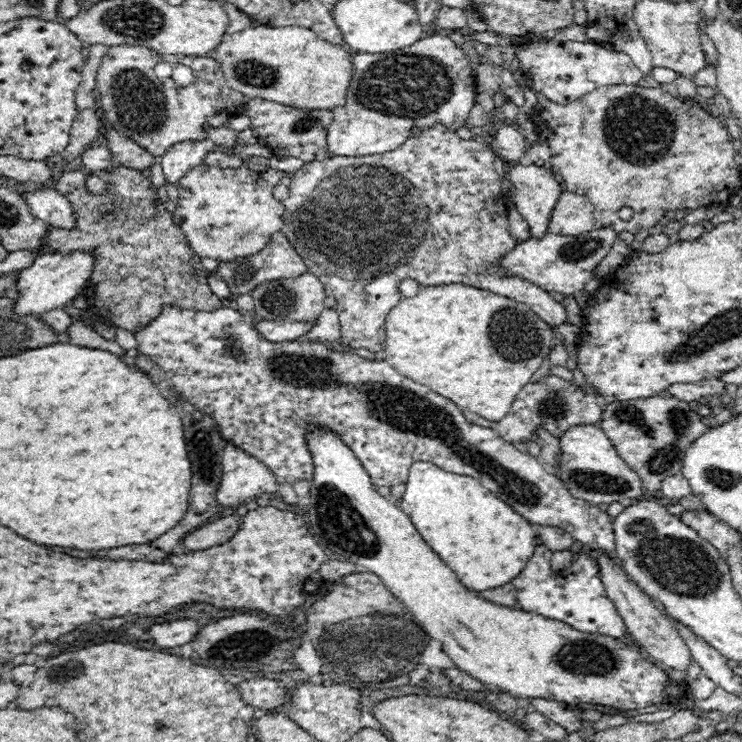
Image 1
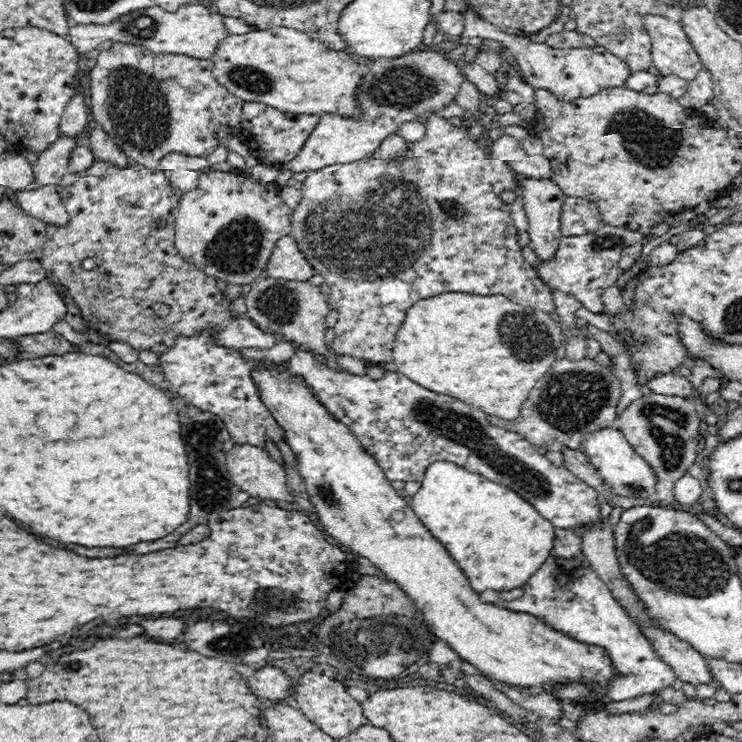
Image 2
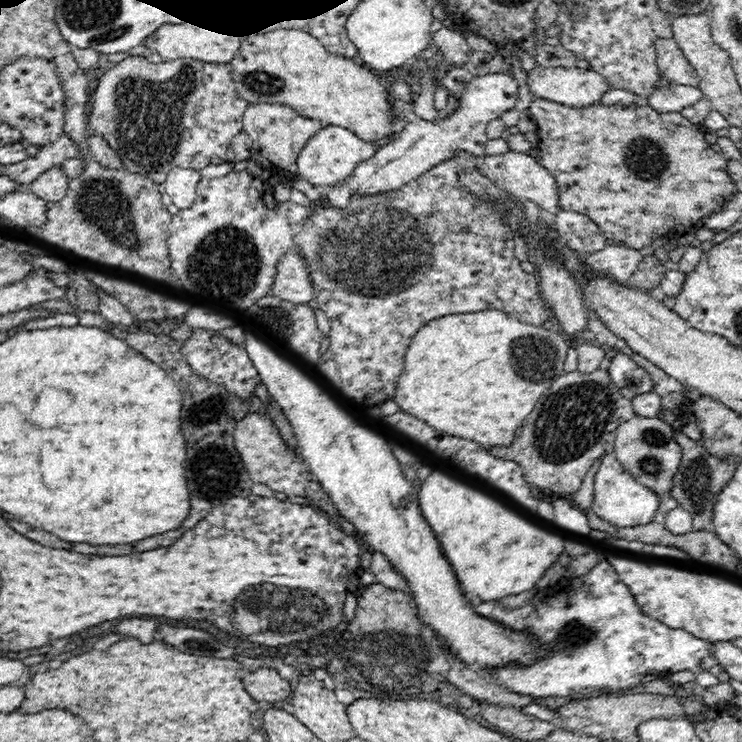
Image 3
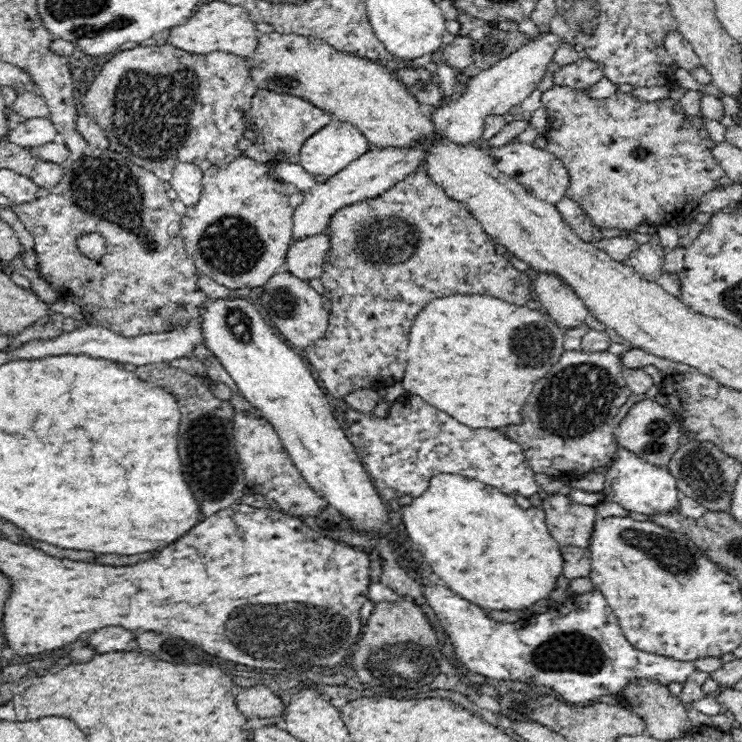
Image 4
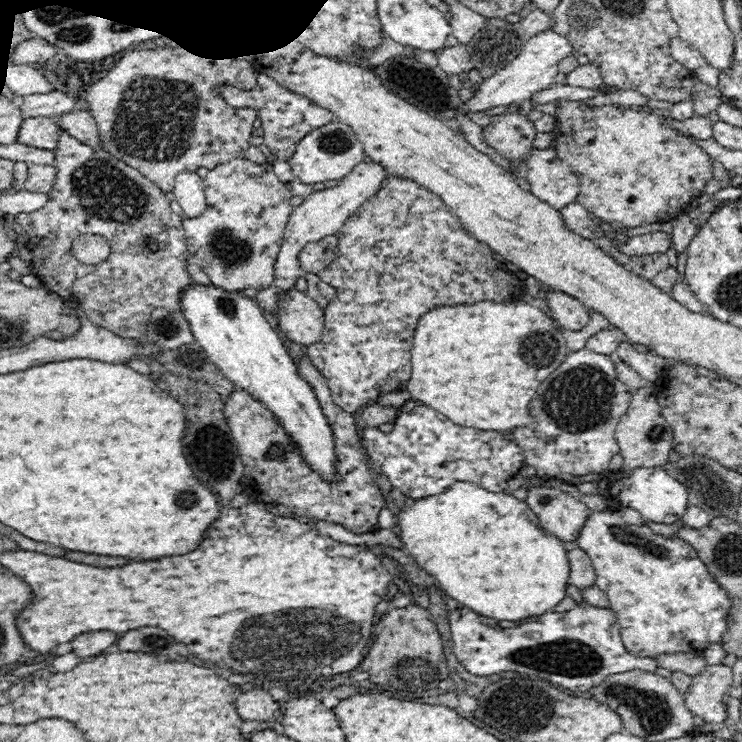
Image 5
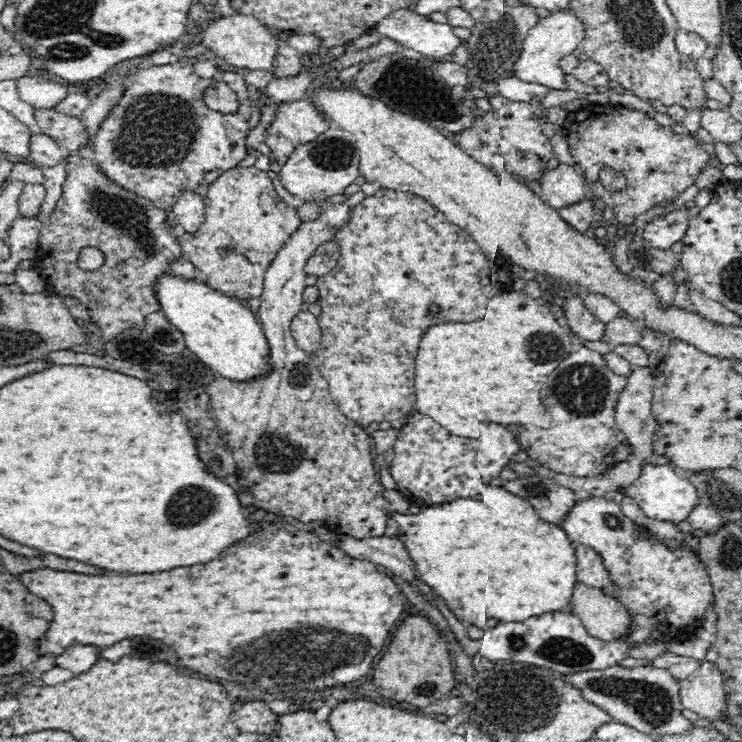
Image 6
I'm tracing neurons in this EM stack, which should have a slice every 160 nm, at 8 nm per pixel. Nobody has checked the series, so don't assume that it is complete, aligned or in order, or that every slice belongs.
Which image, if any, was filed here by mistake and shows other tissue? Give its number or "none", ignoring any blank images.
none

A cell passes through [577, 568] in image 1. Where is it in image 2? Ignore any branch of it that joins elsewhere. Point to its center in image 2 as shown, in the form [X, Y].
[576, 602]

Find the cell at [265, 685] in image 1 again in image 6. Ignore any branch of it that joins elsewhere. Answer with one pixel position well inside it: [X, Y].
[254, 718]

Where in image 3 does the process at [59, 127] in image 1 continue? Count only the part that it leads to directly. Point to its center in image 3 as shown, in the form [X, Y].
[28, 94]

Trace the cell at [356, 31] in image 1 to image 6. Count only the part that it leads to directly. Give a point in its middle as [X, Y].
[435, 40]

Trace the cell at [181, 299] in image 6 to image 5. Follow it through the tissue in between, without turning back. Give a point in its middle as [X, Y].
[237, 339]

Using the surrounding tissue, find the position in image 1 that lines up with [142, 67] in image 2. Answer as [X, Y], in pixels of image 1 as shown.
[146, 66]

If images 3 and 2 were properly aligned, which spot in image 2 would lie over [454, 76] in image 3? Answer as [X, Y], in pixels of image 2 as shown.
[463, 65]

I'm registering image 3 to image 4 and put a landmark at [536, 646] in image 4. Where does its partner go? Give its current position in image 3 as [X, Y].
[536, 643]

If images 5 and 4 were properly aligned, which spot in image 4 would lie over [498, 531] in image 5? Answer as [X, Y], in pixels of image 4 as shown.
[498, 531]

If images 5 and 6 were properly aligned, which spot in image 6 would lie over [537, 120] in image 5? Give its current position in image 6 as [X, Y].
[538, 111]

